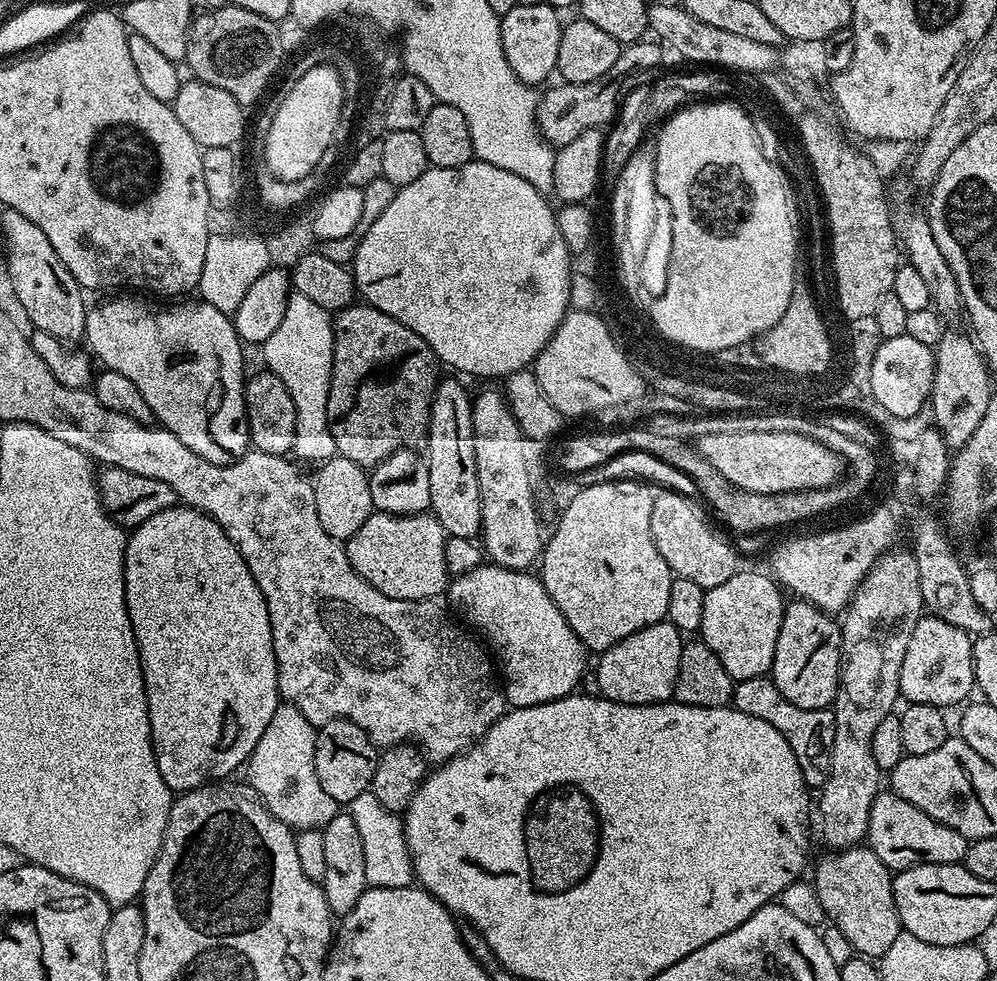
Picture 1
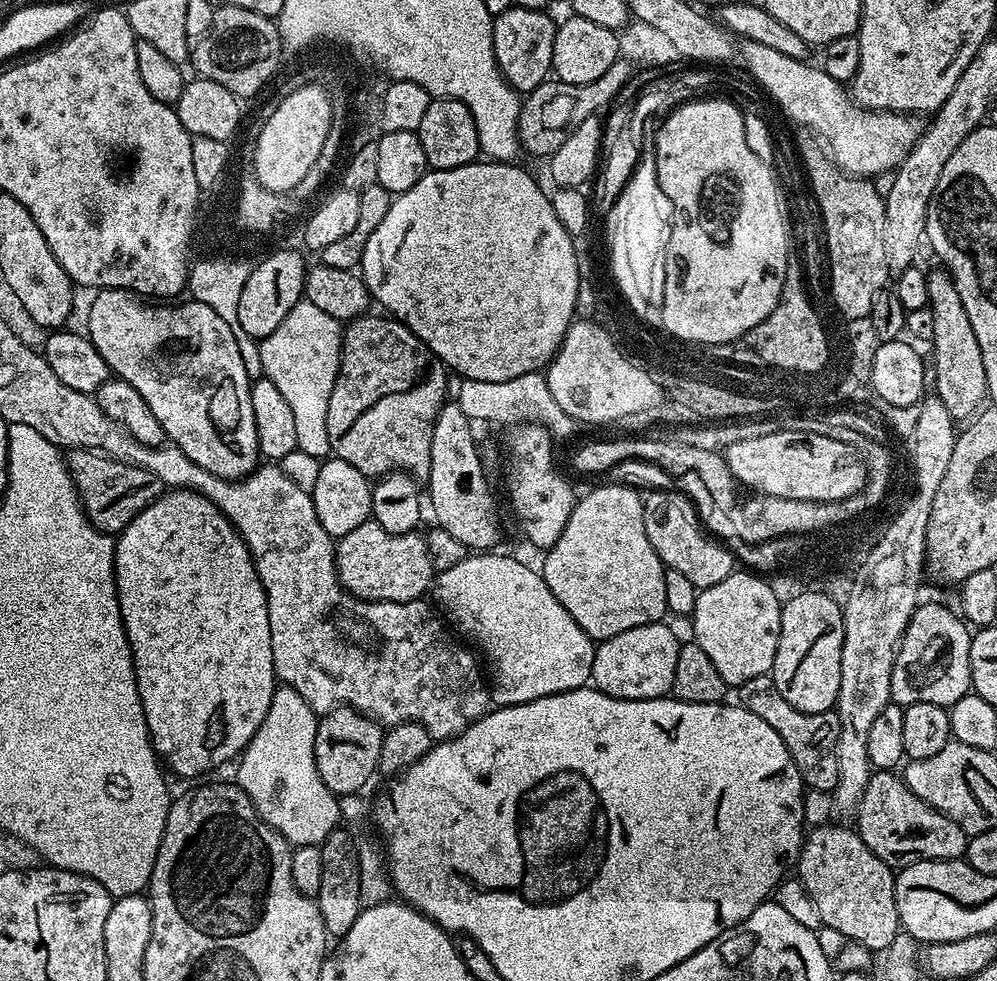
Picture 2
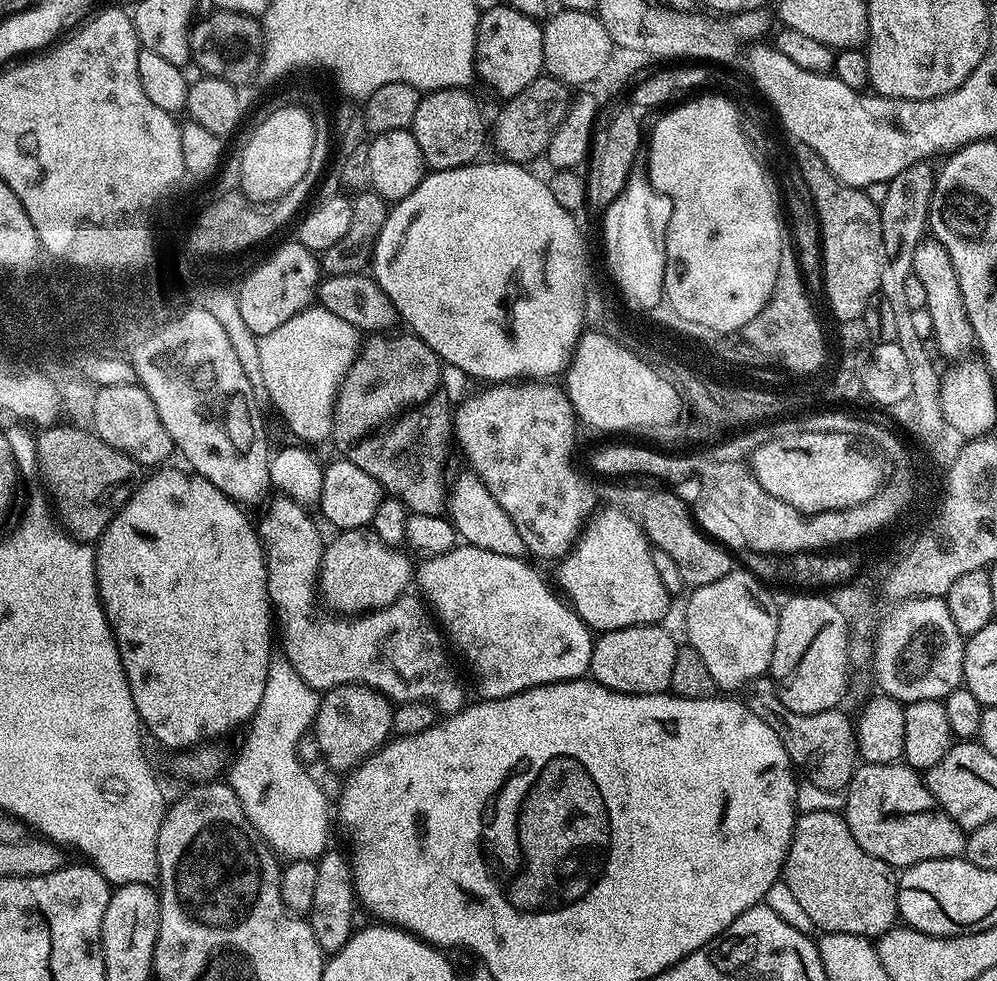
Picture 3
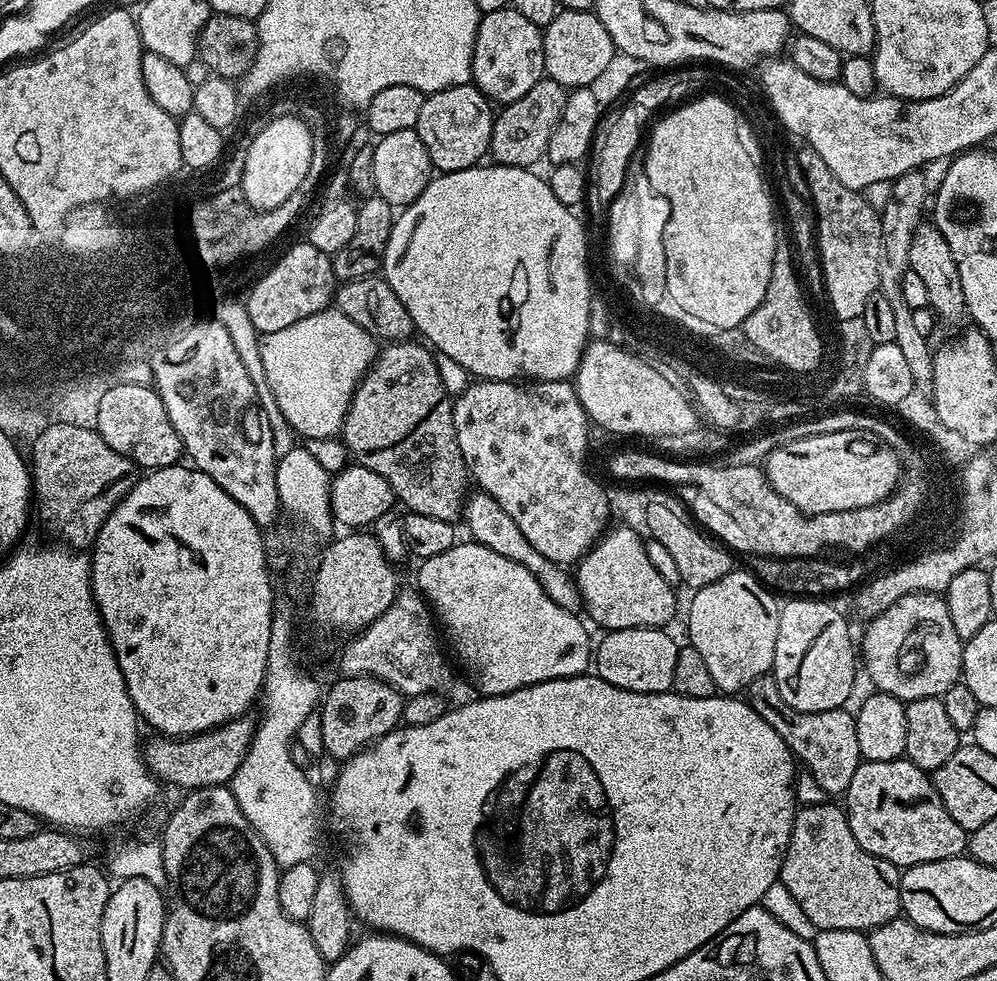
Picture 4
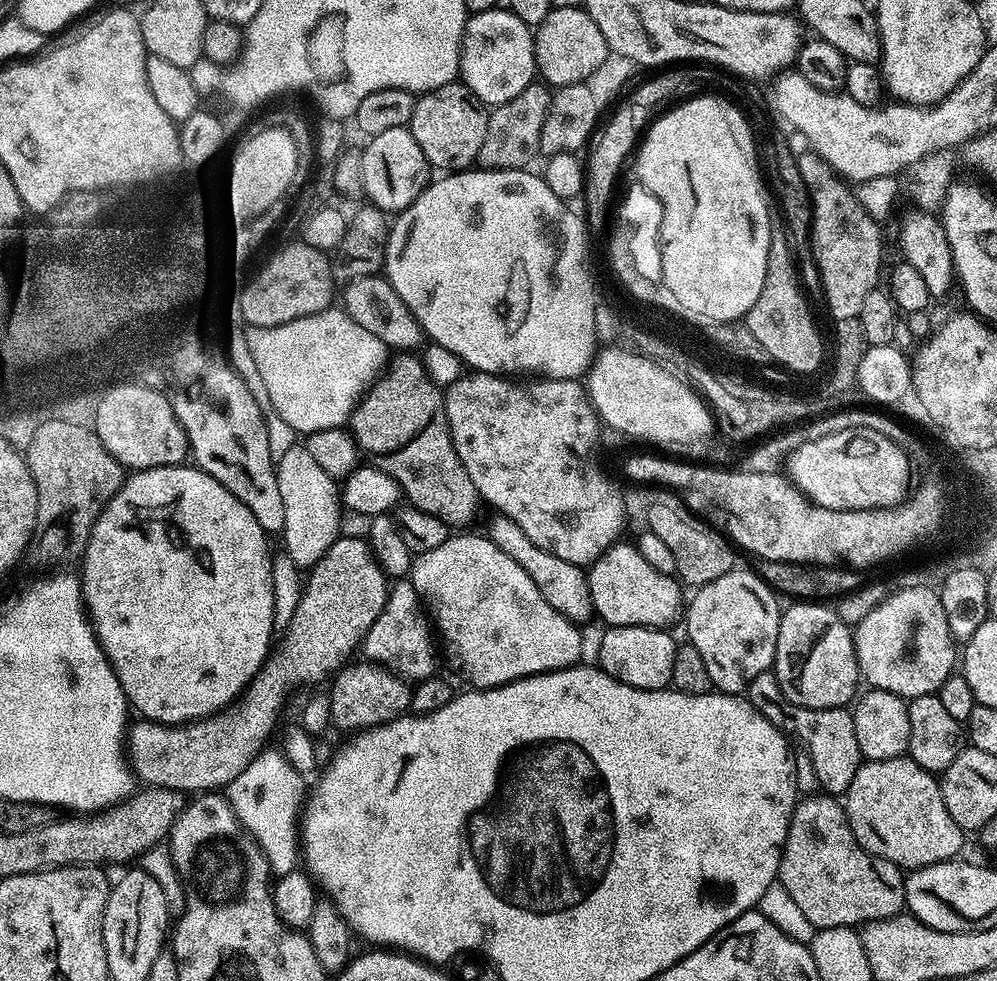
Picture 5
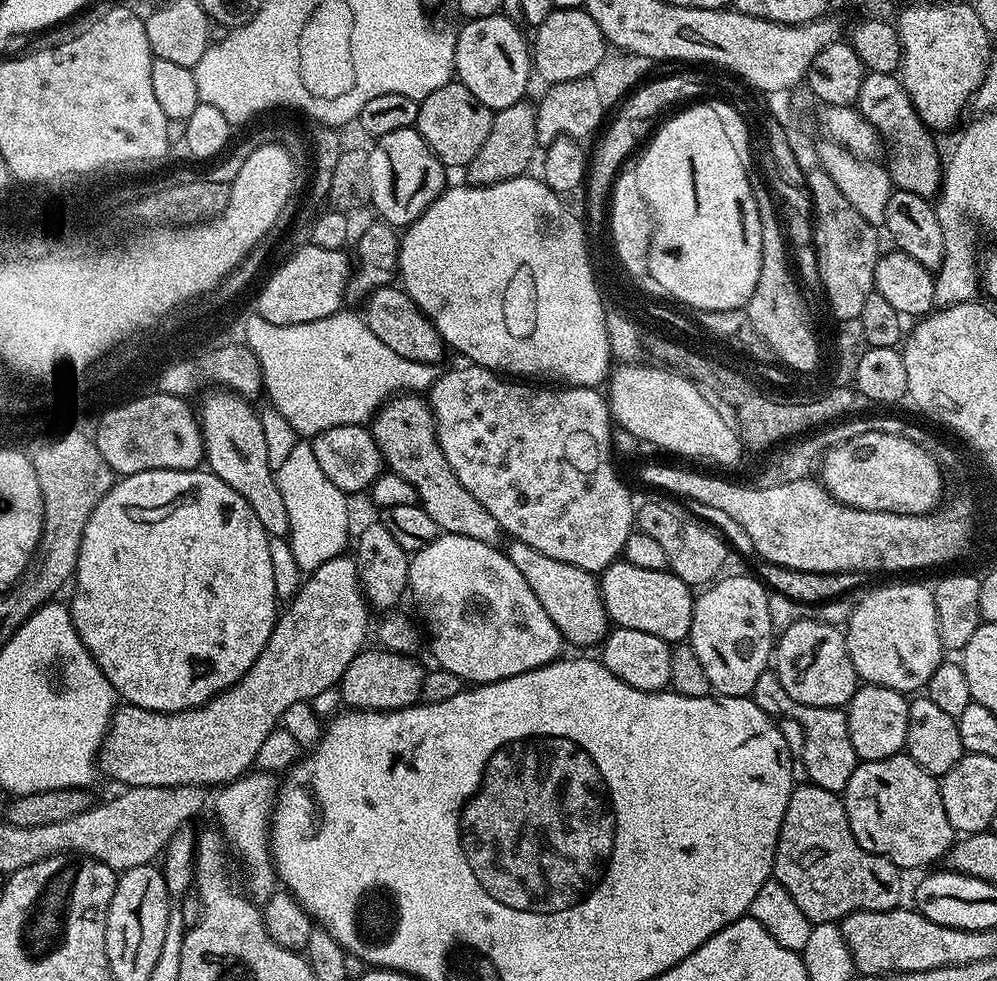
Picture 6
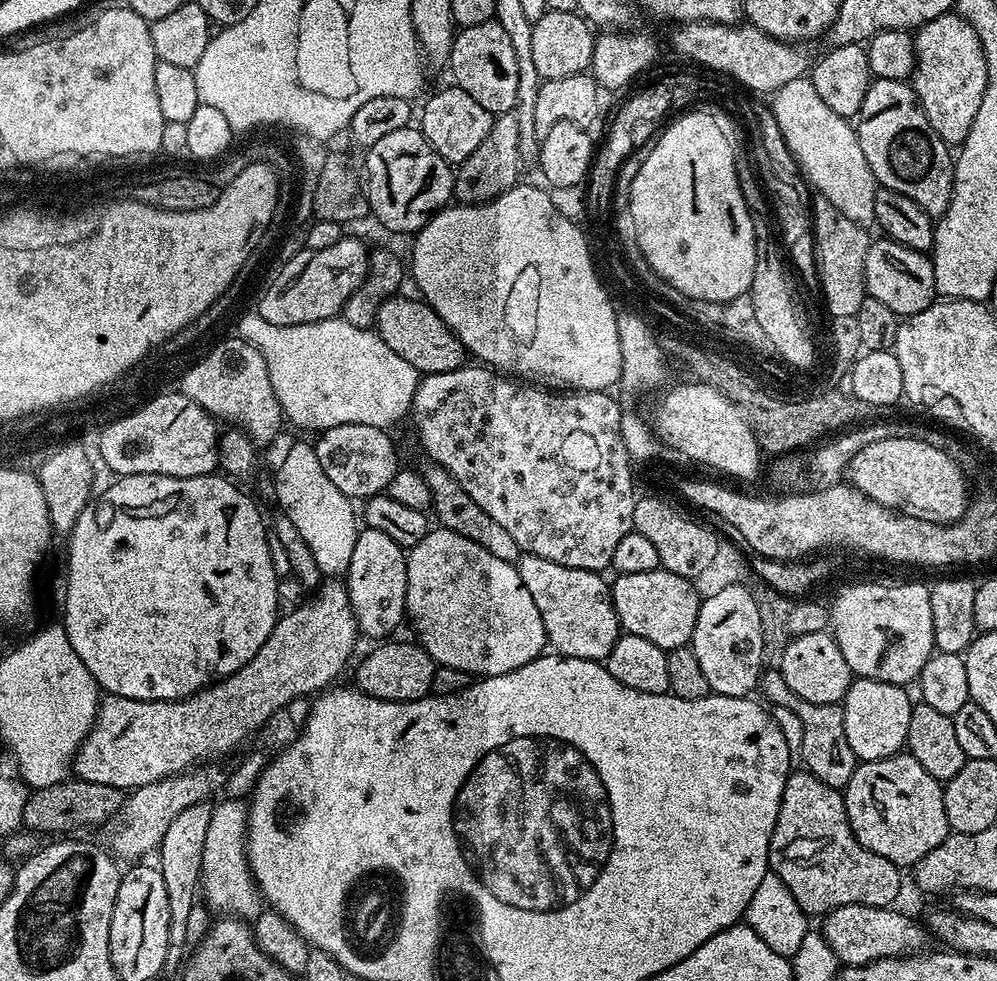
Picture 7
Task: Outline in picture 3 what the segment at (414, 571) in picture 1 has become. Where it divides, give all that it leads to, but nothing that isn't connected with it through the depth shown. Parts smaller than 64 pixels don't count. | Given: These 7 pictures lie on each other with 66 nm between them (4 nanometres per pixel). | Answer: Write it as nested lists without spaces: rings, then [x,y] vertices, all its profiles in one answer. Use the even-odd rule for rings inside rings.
[[[371,527],[346,528],[335,535],[324,546],[318,588],[332,599],[331,607],[337,613],[363,614],[389,608],[409,591],[408,583],[414,580],[414,560],[412,564],[413,557],[407,551],[382,542]]]

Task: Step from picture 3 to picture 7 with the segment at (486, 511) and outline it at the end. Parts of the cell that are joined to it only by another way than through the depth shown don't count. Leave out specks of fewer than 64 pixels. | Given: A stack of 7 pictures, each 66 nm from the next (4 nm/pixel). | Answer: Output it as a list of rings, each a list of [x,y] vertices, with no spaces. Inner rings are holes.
[[[521,555],[516,564],[518,574],[542,614],[542,626],[548,635],[548,644],[559,655],[583,660],[607,661],[614,642],[622,635],[620,619],[614,610],[609,581],[598,572],[558,566],[550,558]]]

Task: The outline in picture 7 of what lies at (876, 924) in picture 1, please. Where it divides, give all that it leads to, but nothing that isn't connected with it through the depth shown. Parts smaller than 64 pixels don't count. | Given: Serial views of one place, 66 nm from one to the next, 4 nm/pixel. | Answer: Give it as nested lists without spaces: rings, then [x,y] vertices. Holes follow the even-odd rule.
[[[807,770],[788,773],[774,834],[770,834],[768,867],[790,888],[798,906],[812,918],[851,904],[886,908],[895,905],[900,896],[901,869],[882,858],[882,854],[866,850],[854,838],[843,791],[826,786],[826,782]]]

